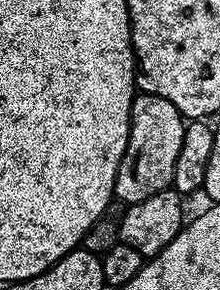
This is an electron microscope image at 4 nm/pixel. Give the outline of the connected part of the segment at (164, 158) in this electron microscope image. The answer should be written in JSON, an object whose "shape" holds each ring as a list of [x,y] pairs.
{"shape":[[[136,94],[131,100],[129,137],[115,178],[114,198],[118,202],[130,205],[145,201],[145,197],[153,197],[153,193],[161,193],[171,187],[173,168],[177,166],[177,153],[181,153],[184,126],[182,113],[169,105],[165,97]]]}

